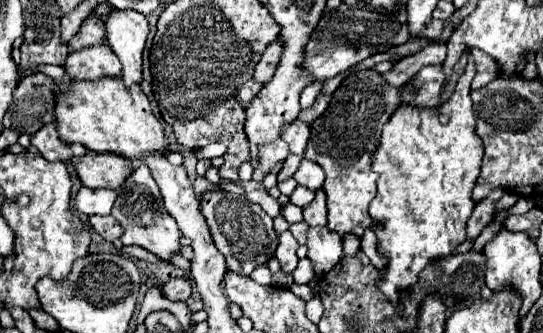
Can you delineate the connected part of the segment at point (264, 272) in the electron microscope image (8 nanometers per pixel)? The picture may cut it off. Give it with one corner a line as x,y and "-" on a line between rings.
257,266
251,273
250,277
263,286
271,285
271,272
267,266

